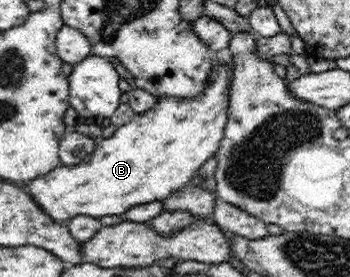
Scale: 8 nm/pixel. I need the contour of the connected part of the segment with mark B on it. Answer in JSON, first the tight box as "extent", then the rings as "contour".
{"extent":[29,54,231,224],"contour":[[[221,54],[220,57],[219,64],[211,72],[211,84],[207,84],[207,88],[197,98],[159,97],[153,108],[136,114],[127,124],[118,127],[110,138],[104,138],[95,147],[87,164],[62,165],[29,182],[29,195],[51,220],[57,224],[66,224],[75,216],[89,216],[99,220],[105,216],[123,216],[124,212],[138,204],[164,202],[170,195],[194,183],[201,166],[209,157],[216,156],[228,122],[231,76],[225,63],[227,55]]]}

